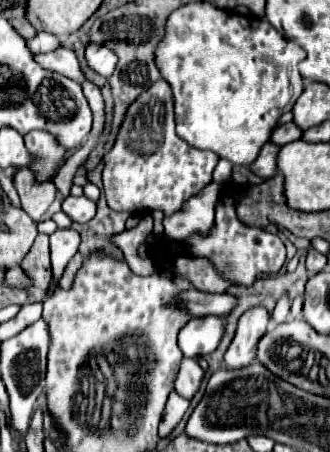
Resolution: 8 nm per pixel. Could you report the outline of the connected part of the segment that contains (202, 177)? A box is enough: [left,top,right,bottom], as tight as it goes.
[102,80,220,216]

